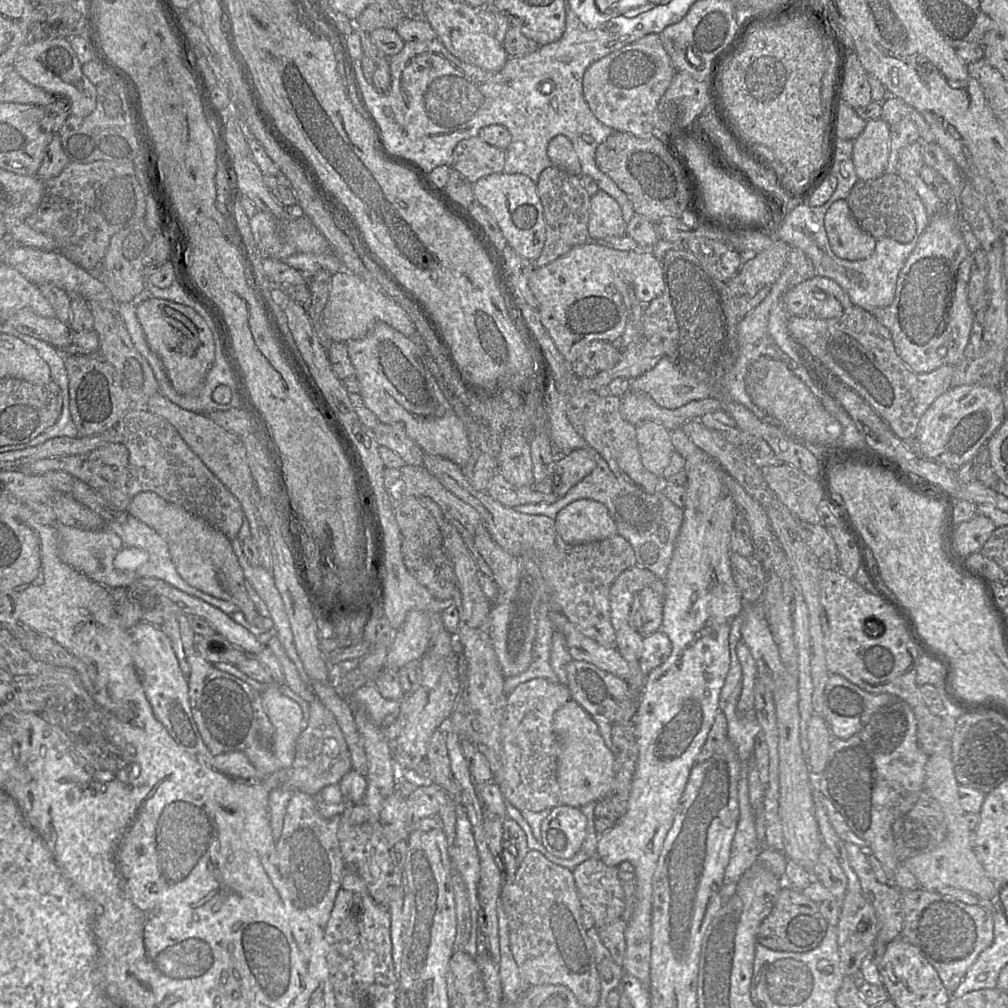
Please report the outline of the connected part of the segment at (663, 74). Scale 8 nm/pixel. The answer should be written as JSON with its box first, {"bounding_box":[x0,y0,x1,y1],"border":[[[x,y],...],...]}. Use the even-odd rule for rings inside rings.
{"bounding_box":[583,33,675,138],"border":[[[650,33],[606,57],[594,62],[583,74],[583,96],[595,117],[614,131],[628,132],[640,138],[649,138],[655,133],[655,110],[671,84],[675,69],[662,46],[659,34]]]}

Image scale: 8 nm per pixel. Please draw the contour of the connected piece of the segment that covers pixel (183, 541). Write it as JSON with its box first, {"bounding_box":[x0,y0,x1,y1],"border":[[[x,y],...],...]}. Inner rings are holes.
{"bounding_box":[128,491,273,631],"border":[[[151,491],[136,494],[128,505],[128,512],[140,521],[146,523],[158,532],[167,542],[172,562],[181,575],[190,585],[215,597],[232,601],[244,613],[247,621],[261,630],[270,631],[273,628],[271,617],[263,617],[257,611],[254,602],[250,599],[244,586],[244,572],[238,561],[231,540],[205,519],[192,514],[182,506],[166,501],[158,493]]]}

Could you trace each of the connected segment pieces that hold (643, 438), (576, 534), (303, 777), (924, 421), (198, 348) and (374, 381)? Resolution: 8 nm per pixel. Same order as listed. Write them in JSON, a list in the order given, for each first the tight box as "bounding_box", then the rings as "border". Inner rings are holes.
[{"bounding_box":[635,421,674,474],"border":[[[652,421],[641,422],[635,427],[643,466],[652,473],[661,474],[674,452],[671,431]]]},{"bounding_box":[555,499,617,544],"border":[[[578,499],[562,508],[555,527],[567,544],[584,544],[617,534],[617,527],[607,507],[592,499]]]},{"bounding_box":[279,698,351,795],"border":[[[315,698],[309,703],[308,724],[297,739],[293,763],[286,769],[286,782],[279,787],[290,787],[316,795],[325,786],[338,784],[351,770],[350,763],[348,745],[335,716],[318,698]]]},{"bounding_box":[915,387,1005,469],"border":[[[951,387],[935,399],[919,420],[915,436],[918,452],[926,459],[941,463],[949,469],[959,469],[976,457],[1005,416],[1003,396],[998,387]]]},{"bounding_box":[136,298,215,394],"border":[[[158,298],[141,302],[136,315],[149,347],[160,357],[173,388],[187,394],[200,387],[215,358],[213,334],[205,320],[189,306]]]},{"bounding_box":[346,322,471,467],"border":[[[376,322],[364,337],[346,344],[349,359],[361,386],[360,395],[364,405],[376,415],[380,423],[401,425],[407,436],[426,454],[444,457],[460,467],[469,461],[471,451],[465,423],[455,412],[433,375],[424,368],[423,349],[420,346],[384,322]]]}]

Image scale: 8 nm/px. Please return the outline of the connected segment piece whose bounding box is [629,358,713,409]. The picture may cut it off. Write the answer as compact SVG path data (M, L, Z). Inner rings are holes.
M669 358L661 359L651 370L643 375L629 379L629 388L648 394L659 406L667 409L679 408L691 401L708 399L713 396L713 387L688 377Z

